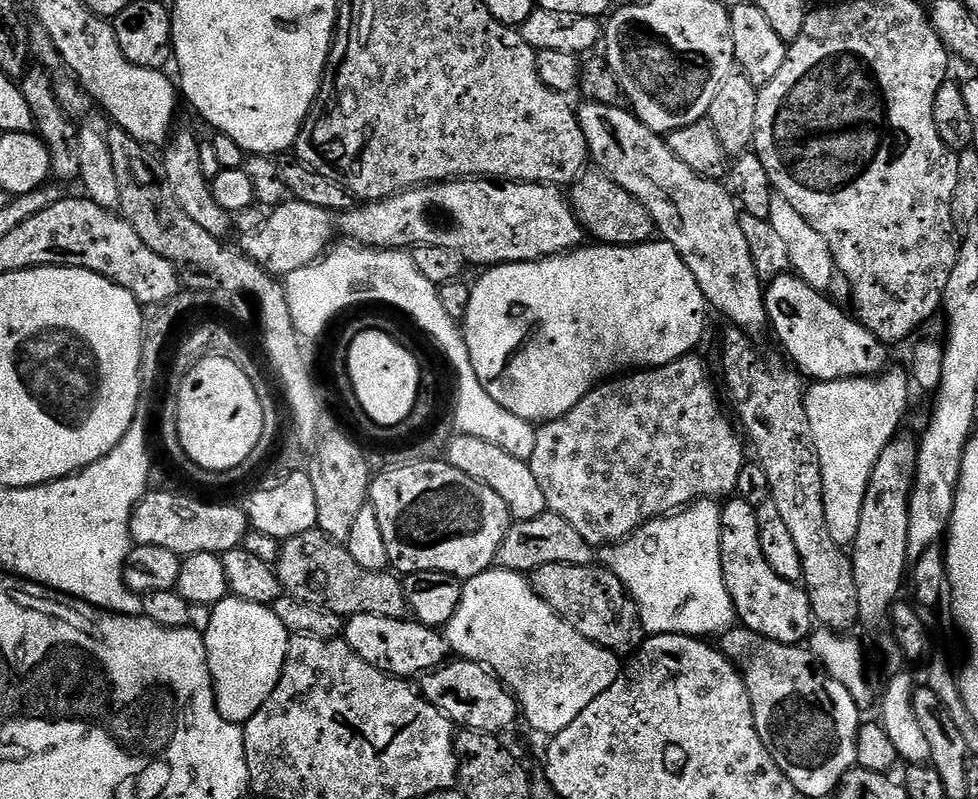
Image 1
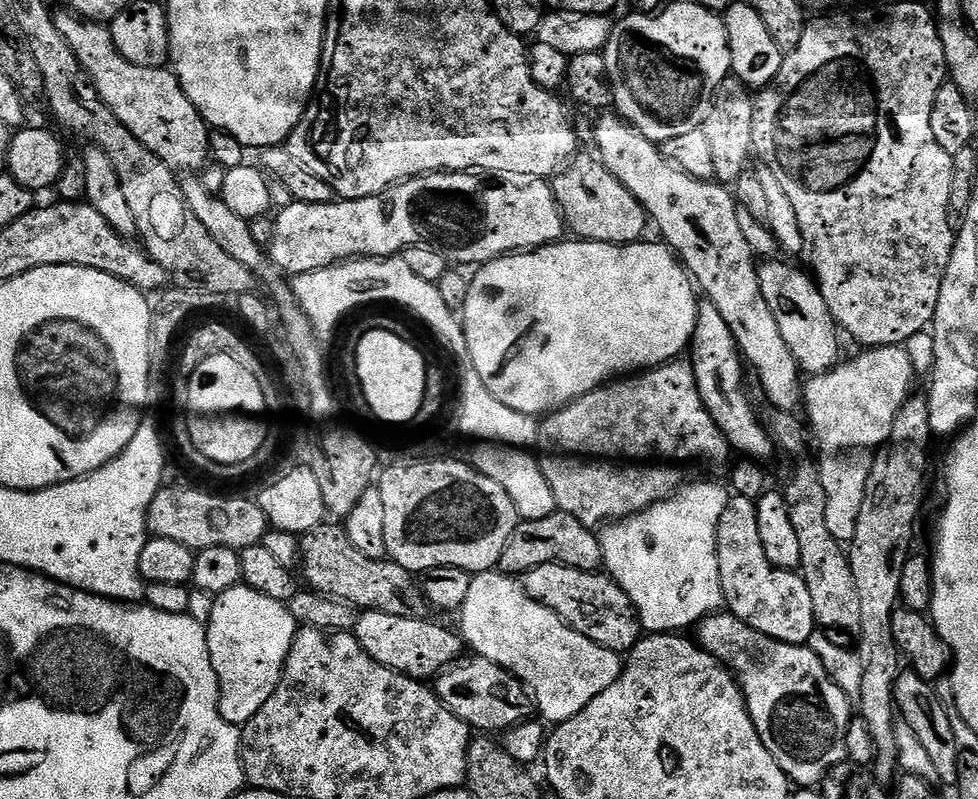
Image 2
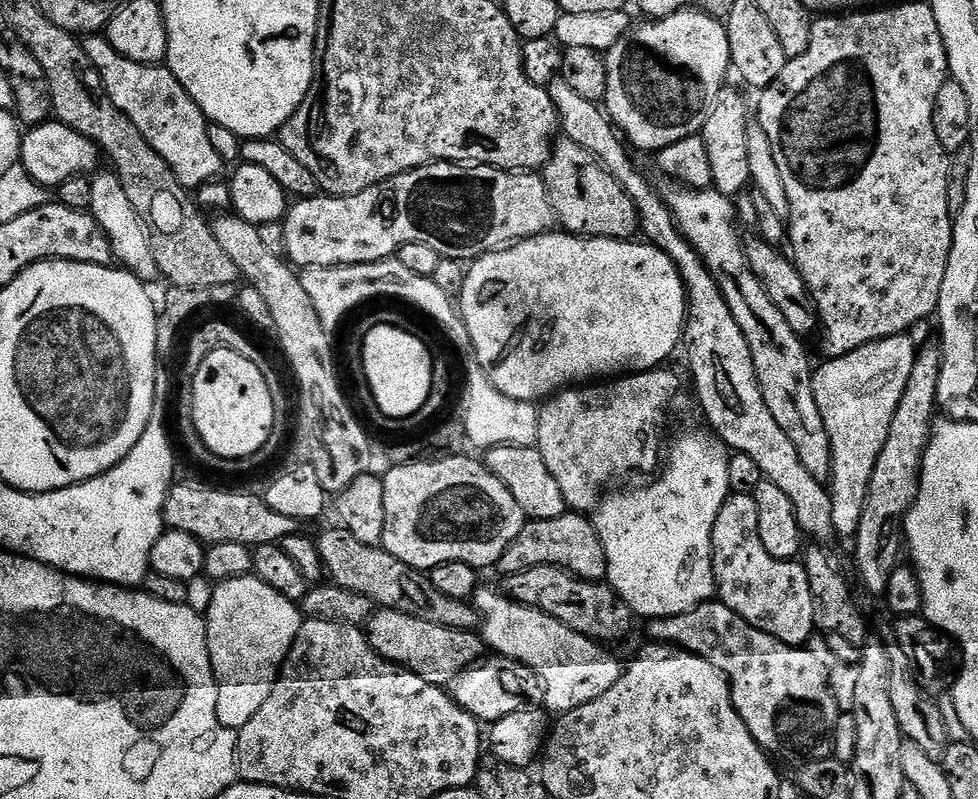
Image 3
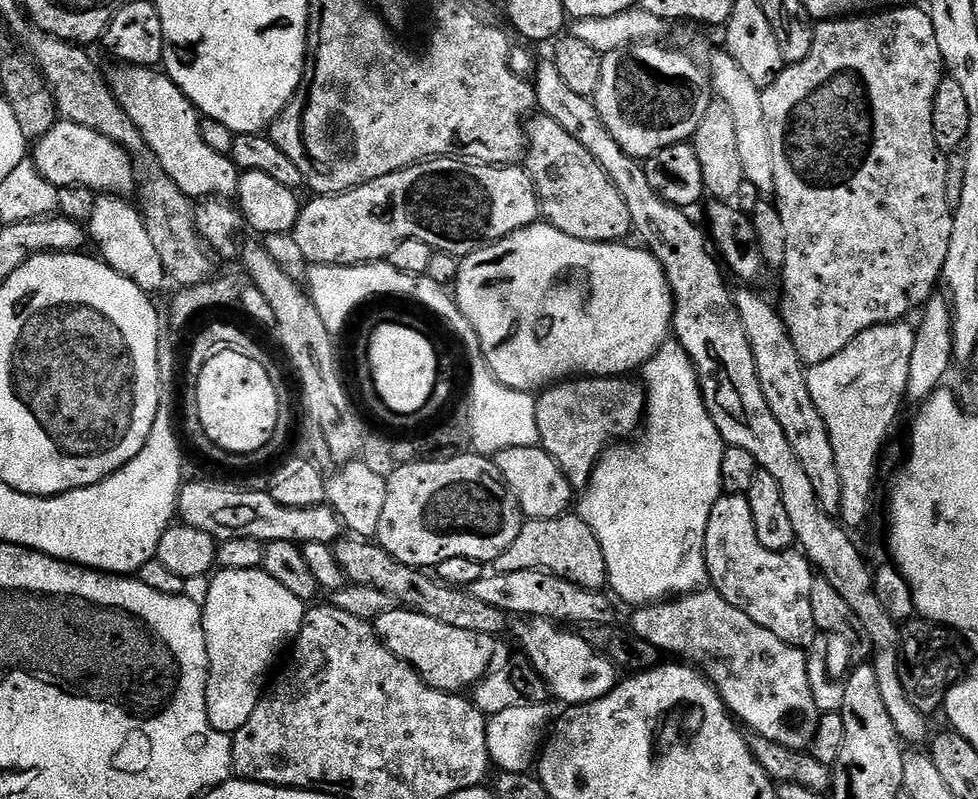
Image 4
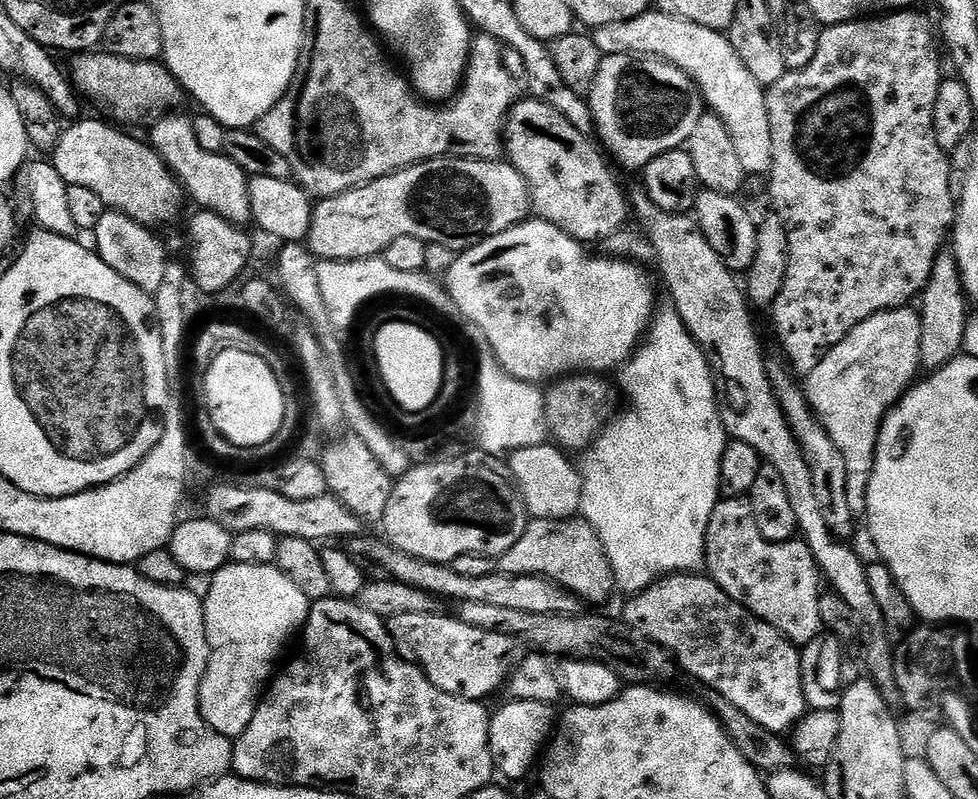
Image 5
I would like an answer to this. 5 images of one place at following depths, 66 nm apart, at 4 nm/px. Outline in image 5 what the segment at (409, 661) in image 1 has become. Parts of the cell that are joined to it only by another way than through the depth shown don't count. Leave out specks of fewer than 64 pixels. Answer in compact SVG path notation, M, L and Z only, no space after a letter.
M436 612L398 614L386 621L388 633L392 635L397 652L405 660L419 664L438 690L467 700L483 701L488 698L484 696L507 681L517 663L517 637L470 626L452 614L440 615Z

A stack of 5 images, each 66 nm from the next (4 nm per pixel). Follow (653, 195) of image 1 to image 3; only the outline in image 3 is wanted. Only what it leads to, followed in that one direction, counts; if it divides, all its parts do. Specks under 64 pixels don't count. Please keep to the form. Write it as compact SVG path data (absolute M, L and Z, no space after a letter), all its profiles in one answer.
M672 186L669 189L669 192L663 193L664 203L672 211L681 234L691 242L694 251L710 270L714 282L718 284L718 290L722 292L722 298L726 300L726 306L730 308L730 314L734 314L734 322L738 322L738 330L742 330L742 335L746 338L746 346L750 346L750 358L754 358L754 374L758 378L758 386L762 390L766 410L774 414L774 422L782 426L782 434L786 434L790 442L794 442L794 450L798 450L798 458L804 469L814 479L827 481L832 474L832 447L830 434L826 434L826 422L822 418L822 410L818 410L818 402L814 398L812 389L814 364L808 361L808 352L804 349L805 341L797 332L790 330L790 324L783 317L782 310L778 310L778 306L770 302L770 294L766 294L762 282L746 262L742 238L736 234L736 228L732 225L732 219L736 216L736 208L732 204L735 203L715 190L694 192L691 188L679 186Z

